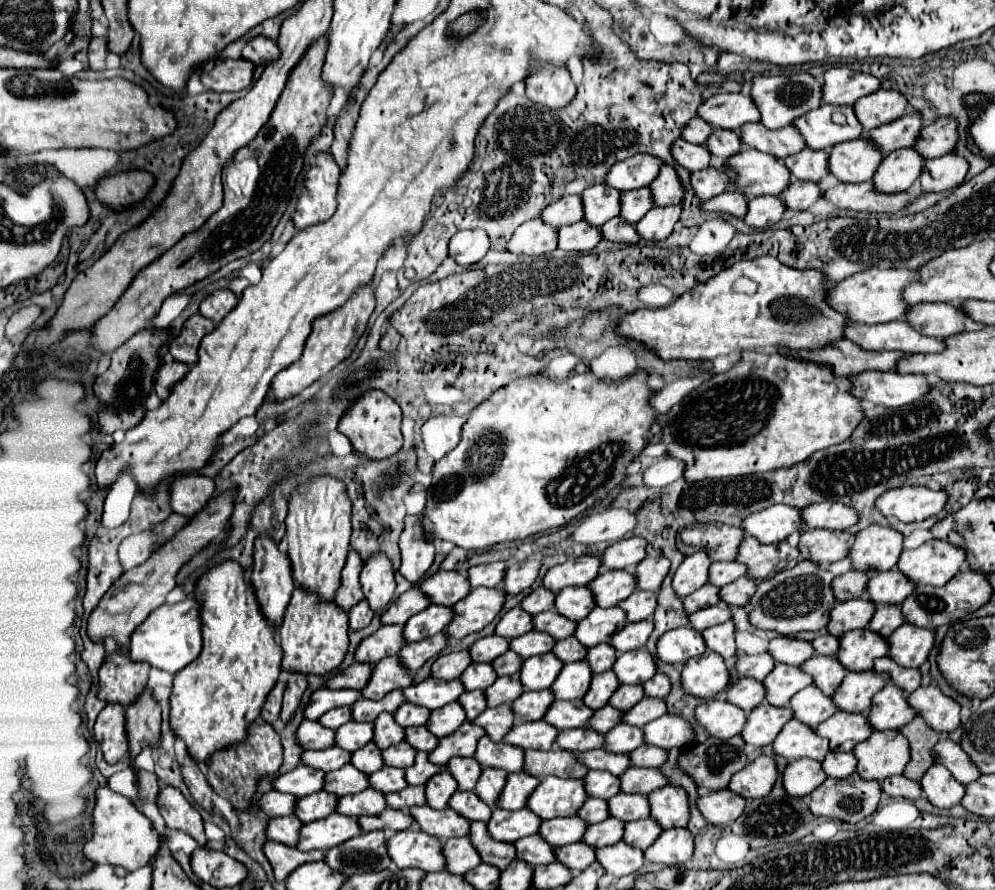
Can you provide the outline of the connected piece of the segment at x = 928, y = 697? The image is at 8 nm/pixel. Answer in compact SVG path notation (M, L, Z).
M937 685L919 687L907 701L919 711L927 725L941 733L951 733L961 723L961 705L953 697L947 697Z

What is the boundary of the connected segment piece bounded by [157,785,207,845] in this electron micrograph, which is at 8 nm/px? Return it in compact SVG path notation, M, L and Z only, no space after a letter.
M165 785L157 795L157 805L169 829L181 829L189 833L199 845L205 845L207 839L203 833L201 815L189 805L183 793L179 793L179 789Z

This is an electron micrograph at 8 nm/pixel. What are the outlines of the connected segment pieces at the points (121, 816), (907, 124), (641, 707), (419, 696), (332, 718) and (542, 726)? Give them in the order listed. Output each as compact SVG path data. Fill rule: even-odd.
M101 787L95 793L97 803L93 811L93 839L85 845L83 853L93 861L93 863L107 863L107 865L121 865L127 871L135 871L139 867L145 867L151 863L153 855L159 851L159 833L153 827L151 819L143 815L131 799L127 799L121 793L111 791L109 787Z
M909 109L903 117L877 127L875 131L867 131L865 135L873 139L873 143L887 155L901 147L913 147L919 139L919 133L923 129L923 117L919 111Z
M643 697L631 711L627 711L623 715L623 721L637 725L637 727L645 727L647 723L651 723L653 719L657 719L665 713L667 713L667 701L665 699Z
M429 677L419 685L411 685L411 687L403 689L407 701L423 705L431 711L439 709L451 701L457 701L463 691L465 691L465 687L459 679L445 681L445 679L435 679L435 677Z
M335 707L335 709L327 711L325 715L321 715L321 717L319 717L319 723L323 723L325 727L337 731L341 725L349 723L351 719L353 719L353 715L351 715L351 707Z
M545 721L521 723L521 725L515 725L513 731L507 733L505 741L521 749L551 749L557 739L557 733L559 731Z

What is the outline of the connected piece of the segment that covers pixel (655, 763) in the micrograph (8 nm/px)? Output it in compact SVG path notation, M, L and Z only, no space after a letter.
M643 745L631 753L635 767L661 767L667 761L667 749Z

